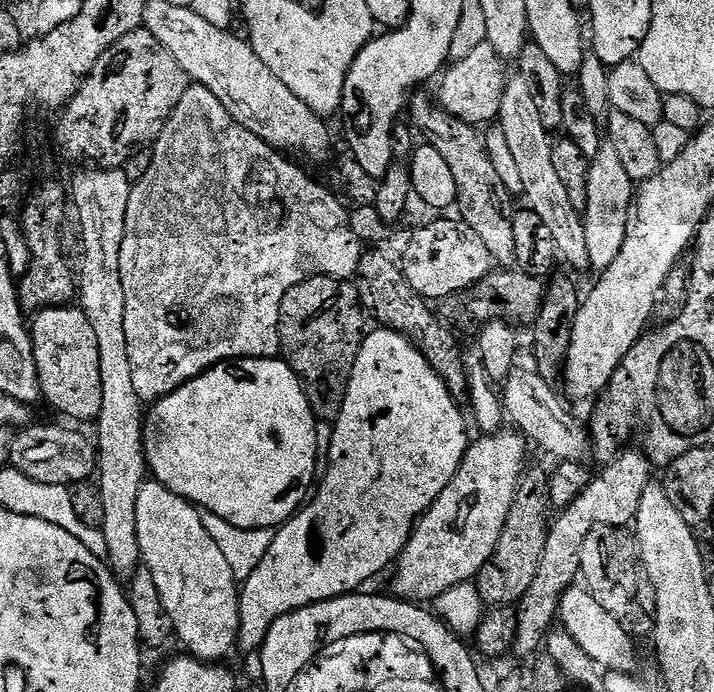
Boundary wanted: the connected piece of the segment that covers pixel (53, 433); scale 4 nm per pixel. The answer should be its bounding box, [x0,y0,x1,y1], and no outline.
[11,424,98,486]

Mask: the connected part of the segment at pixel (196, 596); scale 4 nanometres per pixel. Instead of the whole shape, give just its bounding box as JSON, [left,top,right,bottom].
[138,482,240,662]

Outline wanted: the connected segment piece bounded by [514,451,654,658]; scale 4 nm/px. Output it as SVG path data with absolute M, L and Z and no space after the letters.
M643 451L625 452L609 463L603 469L605 472L601 474L600 480L593 479L571 507L563 509L559 513L560 517L557 520L555 517L549 527L546 550L538 566L538 578L534 578L534 586L526 590L518 605L515 655L532 658L541 651L550 629L557 623L562 598L580 576L582 546L588 535L596 528L623 529L624 524L631 525L635 521L644 491L653 479L654 468Z

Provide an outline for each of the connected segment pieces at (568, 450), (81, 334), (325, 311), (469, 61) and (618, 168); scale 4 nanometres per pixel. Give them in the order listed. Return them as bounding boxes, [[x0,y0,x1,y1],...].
[[502,369,592,464],[31,306,102,422],[280,276,366,422],[439,44,509,126],[583,142,635,270]]

